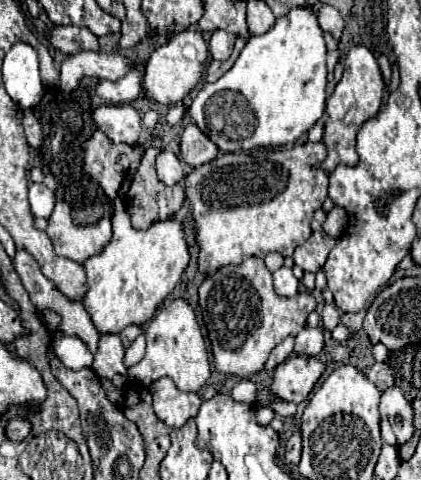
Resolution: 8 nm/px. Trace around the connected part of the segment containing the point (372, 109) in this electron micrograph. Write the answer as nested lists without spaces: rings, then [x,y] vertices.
[[[362,45],[352,47],[344,59],[344,75],[338,81],[334,93],[326,99],[328,119],[324,123],[324,137],[322,137],[322,143],[326,145],[328,151],[326,159],[322,161],[322,169],[326,173],[332,173],[338,165],[358,163],[356,133],[364,121],[372,119],[380,111],[382,97],[384,97],[384,79],[374,55]]]

